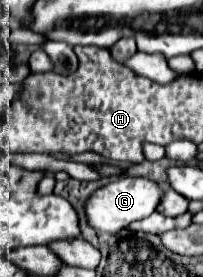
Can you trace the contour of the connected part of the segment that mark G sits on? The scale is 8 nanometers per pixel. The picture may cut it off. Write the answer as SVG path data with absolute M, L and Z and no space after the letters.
M118 176L116 180L112 180L112 182L108 182L106 186L98 188L98 190L90 196L90 200L88 200L88 204L86 204L88 222L90 222L90 226L96 228L98 232L118 232L118 230L126 228L128 224L150 216L150 214L158 208L160 200L162 200L162 196L164 196L164 192L166 192L166 188L170 188L168 182L166 182L166 186L164 186L162 182L156 182L156 180L150 180L150 178Z

